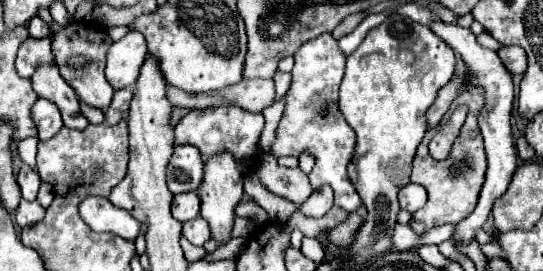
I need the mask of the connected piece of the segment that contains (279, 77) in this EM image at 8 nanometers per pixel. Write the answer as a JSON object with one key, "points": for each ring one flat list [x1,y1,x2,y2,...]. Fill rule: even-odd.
{"points":[[276,70,276,74,274,74,274,78,272,78,275,83,276,90,276,98,277,101,284,97,287,91,290,88,292,76,291,73,288,72,280,72,280,70]]}

